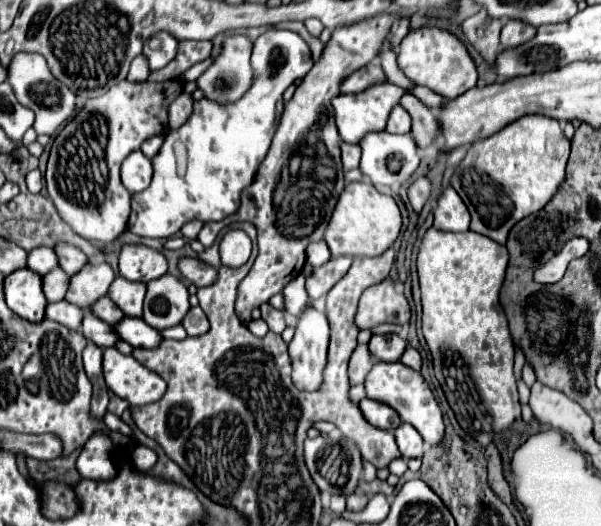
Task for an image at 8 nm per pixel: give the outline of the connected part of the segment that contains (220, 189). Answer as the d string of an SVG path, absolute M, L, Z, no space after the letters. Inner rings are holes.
M270 29L254 41L252 69L254 83L238 103L218 107L218 103L200 99L194 103L194 111L188 121L180 129L168 131L160 155L152 159L152 183L144 191L132 195L132 213L128 221L128 229L132 233L168 239L192 219L222 221L236 213L240 193L252 183L280 123L284 109L282 93L312 69L312 53L298 33ZM176 143L186 147L184 165L178 163Z

